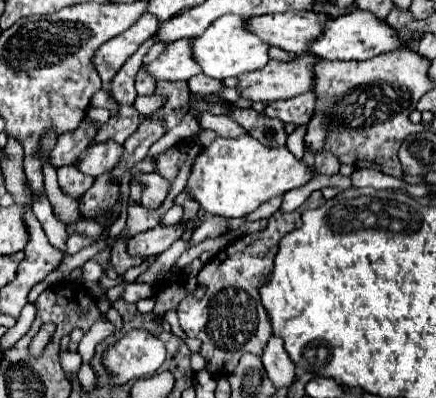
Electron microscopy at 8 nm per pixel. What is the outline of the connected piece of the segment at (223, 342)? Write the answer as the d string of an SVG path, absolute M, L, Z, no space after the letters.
M315 191L293 213L283 213L283 211L273 213L269 217L269 225L265 231L251 233L233 241L201 269L199 283L207 287L207 293L203 299L183 299L177 307L177 317L181 329L189 337L197 337L203 341L201 355L209 361L207 371L211 375L233 373L241 355L245 353L261 355L265 347L265 339L269 339L271 335L271 323L269 323L269 315L265 323L265 307L259 297L259 287L265 285L271 277L273 259L277 255L281 237L285 237L291 229L295 229L295 223L299 223L299 217L305 209L315 209L321 207L323 203L325 199L321 191Z

